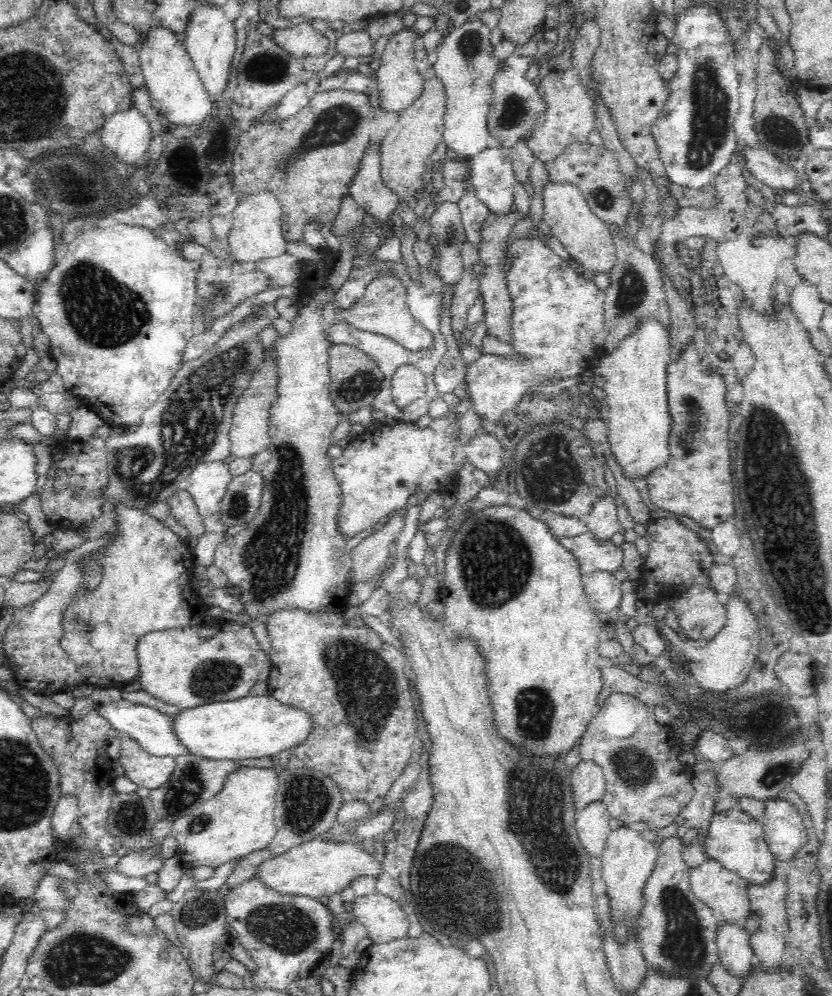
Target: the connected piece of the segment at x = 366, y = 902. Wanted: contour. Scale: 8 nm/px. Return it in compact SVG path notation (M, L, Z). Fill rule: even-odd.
M378 892L356 898L352 912L367 928L376 948L406 936L411 921L397 901Z

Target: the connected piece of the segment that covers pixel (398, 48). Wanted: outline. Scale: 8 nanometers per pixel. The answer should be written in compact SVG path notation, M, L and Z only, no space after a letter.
M404 28L400 32L389 36L387 45L382 52L380 67L373 72L373 77L377 80L377 93L379 107L374 110L401 113L406 108L414 105L424 92L427 74L422 74L415 65L413 50L416 43L420 41L420 36L414 30Z

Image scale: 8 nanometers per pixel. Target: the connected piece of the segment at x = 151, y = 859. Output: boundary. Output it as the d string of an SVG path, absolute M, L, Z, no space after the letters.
M154 843L154 848L127 852L118 860L114 869L128 877L144 878L150 872L158 872L164 866L165 858L161 853L162 844Z

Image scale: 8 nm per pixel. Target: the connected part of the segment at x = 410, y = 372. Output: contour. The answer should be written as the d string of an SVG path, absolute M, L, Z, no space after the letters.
M414 366L399 367L391 382L391 395L398 408L408 408L420 394L424 394L427 384L425 376Z

